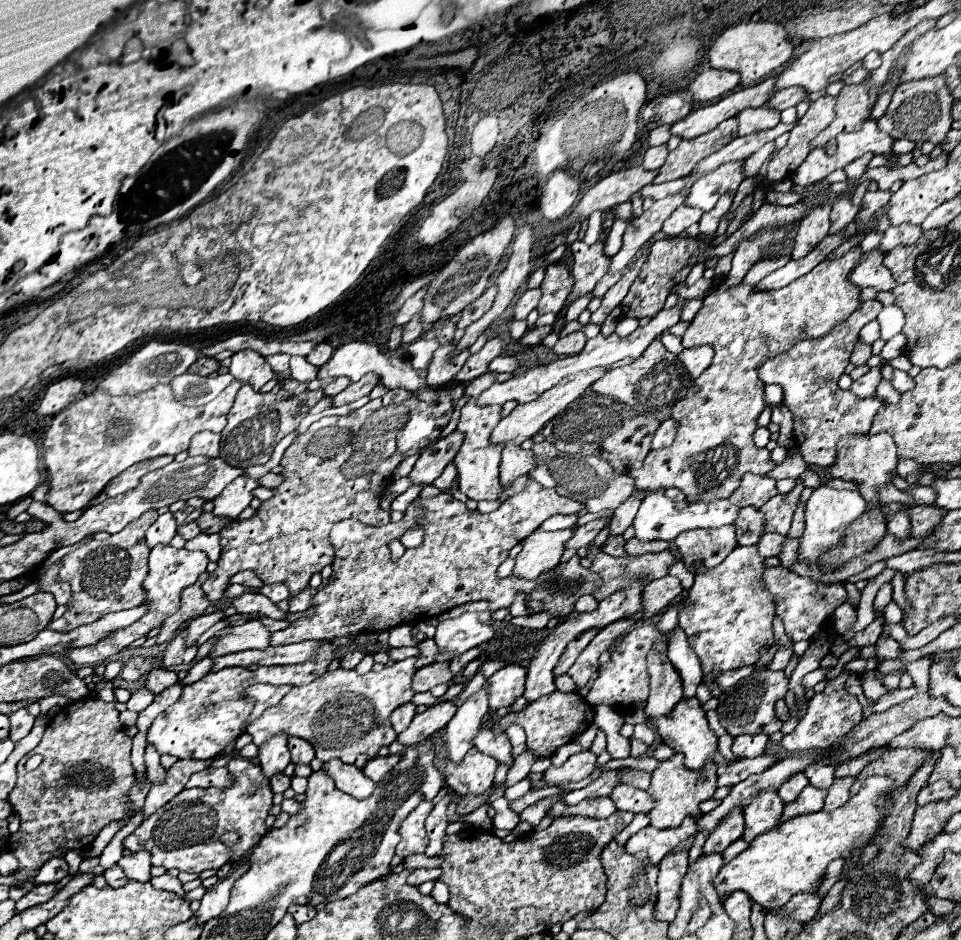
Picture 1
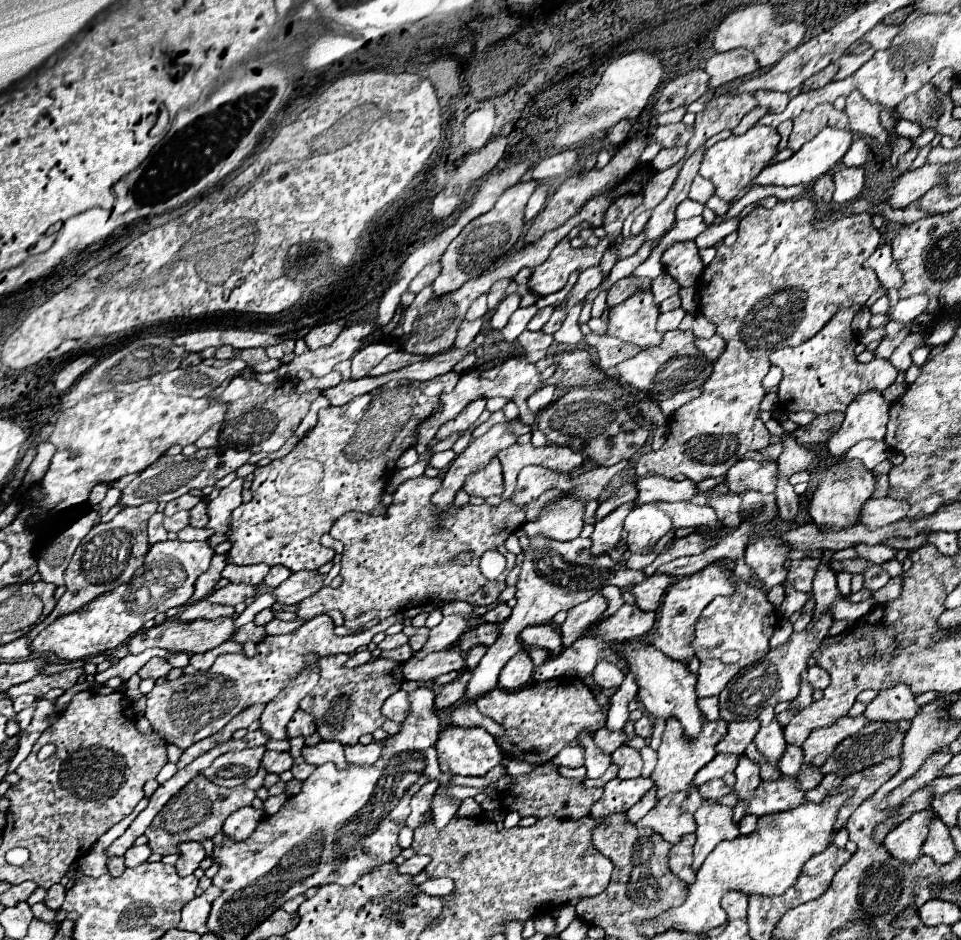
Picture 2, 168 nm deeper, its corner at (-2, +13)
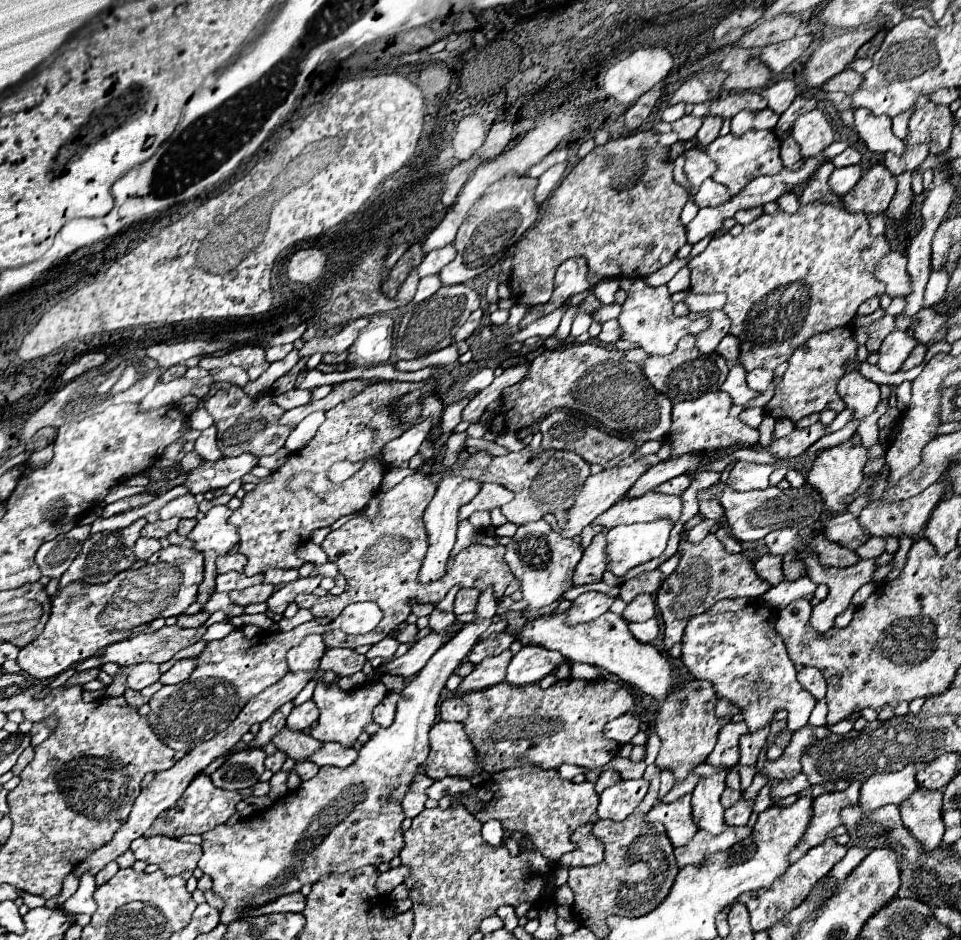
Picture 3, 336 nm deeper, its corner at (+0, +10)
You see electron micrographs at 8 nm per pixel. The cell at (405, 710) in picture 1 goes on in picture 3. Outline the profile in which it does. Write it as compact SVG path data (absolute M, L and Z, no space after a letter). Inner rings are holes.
M388 692L386 698L374 708L374 722L380 724L382 728L388 728L394 722L394 714L396 714L396 702L398 702L398 694L396 692Z

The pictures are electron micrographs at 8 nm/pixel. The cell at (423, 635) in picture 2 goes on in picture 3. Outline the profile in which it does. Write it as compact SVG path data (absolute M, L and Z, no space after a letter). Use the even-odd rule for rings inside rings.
M402 622L402 624L392 632L392 636L394 636L398 642L402 642L402 644L410 644L410 642L414 642L416 634L418 634L416 624L406 624L406 622Z

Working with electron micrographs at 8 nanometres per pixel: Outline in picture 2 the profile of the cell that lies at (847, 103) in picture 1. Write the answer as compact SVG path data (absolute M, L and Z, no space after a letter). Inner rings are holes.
M858 91L848 95L846 99L846 113L848 113L848 127L852 133L868 135L880 145L886 145L888 131L880 123L880 105L868 103Z

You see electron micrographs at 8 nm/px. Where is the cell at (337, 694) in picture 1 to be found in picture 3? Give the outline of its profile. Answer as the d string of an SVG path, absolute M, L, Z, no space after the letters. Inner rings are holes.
M380 680L370 682L368 686L364 684L360 688L352 688L352 690L342 690L336 682L334 684L318 682L314 688L312 700L320 708L320 718L318 718L318 726L310 732L310 736L314 736L320 742L340 742L342 746L352 748L358 736L364 732L364 728L372 722L372 710L376 704L382 702L386 692L388 690Z

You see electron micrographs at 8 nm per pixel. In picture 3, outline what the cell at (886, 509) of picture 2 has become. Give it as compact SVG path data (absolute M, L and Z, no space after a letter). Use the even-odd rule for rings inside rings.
M848 510L844 514L832 518L826 524L824 536L828 540L832 540L832 542L838 542L838 544L842 544L846 548L854 548L854 550L858 546L862 546L870 538L868 530L862 528L860 522L858 522L858 518L852 512L848 512Z

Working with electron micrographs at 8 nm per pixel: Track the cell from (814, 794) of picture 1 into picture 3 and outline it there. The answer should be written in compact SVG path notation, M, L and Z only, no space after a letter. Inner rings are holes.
M740 798L734 806L730 806L726 812L724 812L724 818L728 822L728 826L744 826L752 814L752 808L754 808L754 802L756 800L744 800Z

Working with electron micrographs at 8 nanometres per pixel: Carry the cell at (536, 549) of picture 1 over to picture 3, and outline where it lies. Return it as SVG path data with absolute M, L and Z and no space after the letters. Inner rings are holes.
M650 454L650 456L644 456L644 458L640 458L638 462L634 462L634 464L630 464L630 466L610 468L610 470L602 470L602 472L596 474L596 476L590 476L590 478L584 482L582 490L576 494L574 504L566 510L566 524L562 526L560 534L562 534L564 538L580 536L580 532L582 532L588 524L592 524L598 514L602 514L602 512L608 510L614 502L618 502L618 500L624 496L624 492L626 492L650 466L654 466L654 464L658 464L658 462L660 462L660 458L658 458L656 454Z

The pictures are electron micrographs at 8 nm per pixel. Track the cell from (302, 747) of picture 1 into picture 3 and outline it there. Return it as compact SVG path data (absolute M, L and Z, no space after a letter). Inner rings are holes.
M308 700L290 712L286 726L294 732L304 732L306 728L310 728L318 720L318 714L320 714L320 710L316 708L316 704L312 700Z

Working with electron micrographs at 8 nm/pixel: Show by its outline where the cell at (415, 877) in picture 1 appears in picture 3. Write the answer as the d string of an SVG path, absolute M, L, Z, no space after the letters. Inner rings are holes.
M398 866L398 868L392 868L384 874L378 876L378 890L382 890L382 894L390 894L398 884L402 884L406 880L406 876L410 874L410 866Z

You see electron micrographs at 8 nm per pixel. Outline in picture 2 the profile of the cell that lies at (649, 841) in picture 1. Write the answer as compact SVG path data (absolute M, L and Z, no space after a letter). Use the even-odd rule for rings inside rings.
M694 787L690 793L666 795L664 799L658 801L658 805L652 811L648 811L636 823L636 827L652 827L666 841L678 843L682 835L696 831L694 811L700 807L700 801L702 797Z

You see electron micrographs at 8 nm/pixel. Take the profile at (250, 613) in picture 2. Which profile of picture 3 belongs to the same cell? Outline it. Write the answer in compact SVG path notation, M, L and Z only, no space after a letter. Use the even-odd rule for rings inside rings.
M226 622L226 624L212 624L210 628L208 628L208 634L204 636L204 640L218 640L218 638L224 638L224 636L228 636L230 632L234 630L234 626L230 624L230 622Z

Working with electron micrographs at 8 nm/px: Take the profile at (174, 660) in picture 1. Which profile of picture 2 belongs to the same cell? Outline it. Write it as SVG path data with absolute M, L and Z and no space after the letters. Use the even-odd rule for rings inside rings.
M206 599L198 601L198 603L192 603L188 605L180 619L184 621L194 621L194 619L218 619L218 617L224 617L224 615L232 615L234 613L234 607L228 607L228 605L214 605L214 603L208 603Z

